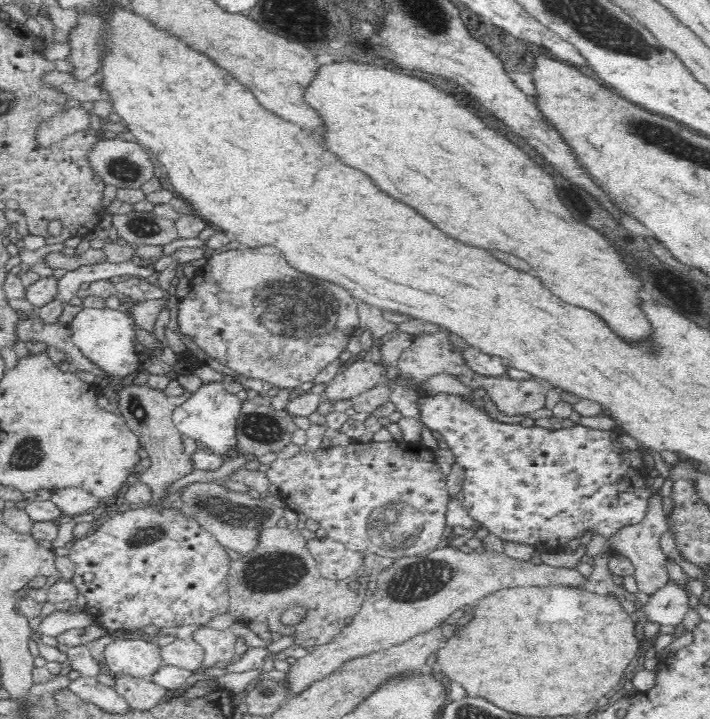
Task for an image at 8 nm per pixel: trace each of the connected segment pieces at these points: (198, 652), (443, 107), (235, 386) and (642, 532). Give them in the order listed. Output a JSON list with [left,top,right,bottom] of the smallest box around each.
[[160,635,204,671],[302,60,648,340],[173,367,243,458],[608,490,668,593]]

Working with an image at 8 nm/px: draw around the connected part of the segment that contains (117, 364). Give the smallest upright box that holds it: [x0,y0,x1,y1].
[68,305,141,382]

